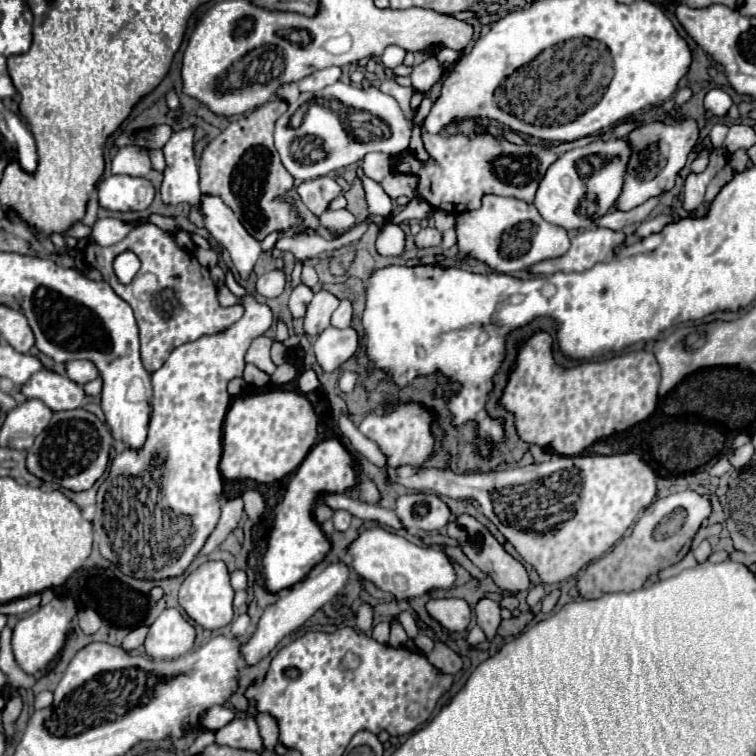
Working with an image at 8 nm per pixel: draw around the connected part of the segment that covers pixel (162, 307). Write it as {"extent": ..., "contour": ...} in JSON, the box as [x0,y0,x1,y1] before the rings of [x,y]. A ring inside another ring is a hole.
{"extent":[83,223,245,373],"contour":[[[145,223],[141,227],[137,227],[135,231],[131,231],[131,235],[127,235],[127,239],[123,239],[121,243],[109,245],[109,247],[101,247],[97,243],[89,243],[87,249],[83,251],[83,257],[87,261],[89,267],[95,267],[101,271],[103,279],[111,285],[111,289],[131,305],[137,325],[139,325],[139,337],[141,337],[141,359],[143,359],[143,367],[153,373],[157,371],[163,361],[171,355],[171,351],[183,343],[195,341],[203,335],[215,335],[215,333],[223,333],[225,329],[229,329],[233,323],[237,323],[245,309],[241,303],[233,305],[233,307],[221,307],[217,301],[217,287],[211,281],[211,273],[207,267],[203,267],[197,257],[191,251],[185,251],[181,247],[177,247],[175,239],[171,233],[159,229],[157,225]],[[125,249],[133,249],[139,259],[141,259],[141,273],[153,273],[159,281],[157,291],[153,295],[153,299],[141,301],[135,299],[131,295],[131,287],[123,287],[113,273],[113,259],[115,255],[119,255],[119,251]]]}

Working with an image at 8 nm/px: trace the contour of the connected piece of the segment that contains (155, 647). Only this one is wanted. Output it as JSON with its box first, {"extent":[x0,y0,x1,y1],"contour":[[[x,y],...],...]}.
{"extent":[145,609,195,659],"contour":[[[165,609],[149,627],[145,653],[151,659],[177,659],[193,649],[195,627],[179,609]]]}

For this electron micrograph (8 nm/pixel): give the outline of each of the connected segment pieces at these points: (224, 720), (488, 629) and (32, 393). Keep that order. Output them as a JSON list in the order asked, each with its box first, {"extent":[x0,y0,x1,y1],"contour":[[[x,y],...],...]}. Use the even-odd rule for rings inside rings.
[{"extent":[201,705,235,731],"contour":[[[213,705],[213,707],[209,707],[209,709],[201,715],[201,727],[205,729],[205,731],[215,731],[215,729],[227,725],[233,717],[235,717],[235,713],[233,713],[231,709],[221,707],[221,705]]]},{"extent":[475,597,501,643],"contour":[[[481,597],[475,605],[475,617],[477,617],[477,625],[485,631],[487,635],[487,643],[493,639],[493,635],[497,633],[501,615],[499,615],[499,603],[489,599],[489,597]]]},{"extent":[19,369,85,411],"contour":[[[41,369],[31,379],[19,387],[21,393],[31,399],[41,399],[51,411],[63,411],[63,409],[77,409],[85,401],[83,387],[73,383],[71,379],[51,371],[51,369]]]}]

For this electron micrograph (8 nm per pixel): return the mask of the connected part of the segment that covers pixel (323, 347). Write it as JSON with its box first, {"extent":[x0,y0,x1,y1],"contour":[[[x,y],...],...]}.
{"extent":[315,327,359,371],"contour":[[[327,327],[315,341],[315,355],[323,371],[335,371],[345,361],[353,359],[359,349],[359,335],[353,327]]]}

